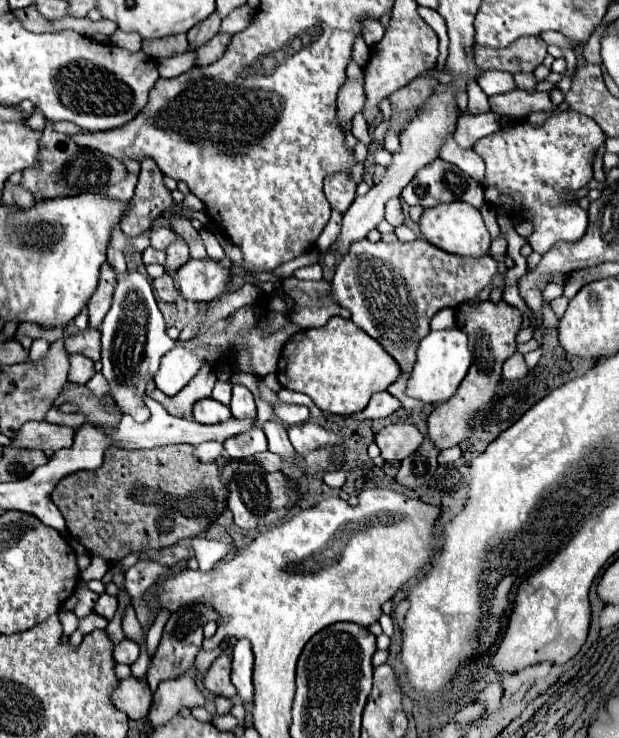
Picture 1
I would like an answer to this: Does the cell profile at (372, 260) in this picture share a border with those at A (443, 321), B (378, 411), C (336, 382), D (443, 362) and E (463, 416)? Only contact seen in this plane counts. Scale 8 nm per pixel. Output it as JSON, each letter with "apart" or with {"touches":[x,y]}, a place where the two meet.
{"A":{"touches":[438,312]},"B":{"touches":[395,396]},"C":{"touches":[383,348]},"D":{"touches":[411,371]},"E":{"touches":[462,304]}}

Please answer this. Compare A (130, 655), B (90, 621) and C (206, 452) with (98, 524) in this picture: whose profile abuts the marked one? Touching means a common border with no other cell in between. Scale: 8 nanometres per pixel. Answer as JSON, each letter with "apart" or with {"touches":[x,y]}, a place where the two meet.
{"A":"apart","B":"apart","C":{"touches":[199,459]}}

